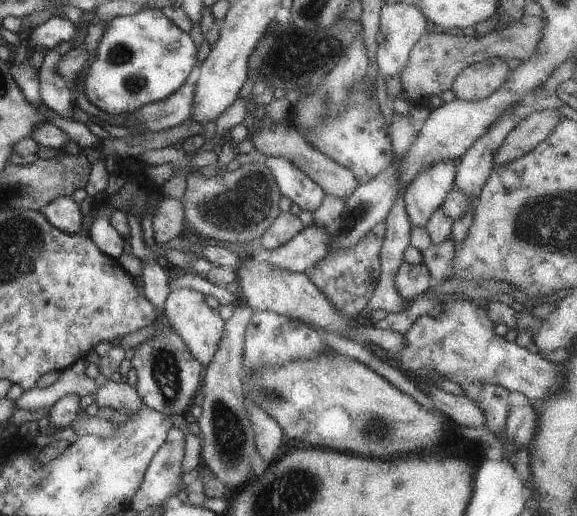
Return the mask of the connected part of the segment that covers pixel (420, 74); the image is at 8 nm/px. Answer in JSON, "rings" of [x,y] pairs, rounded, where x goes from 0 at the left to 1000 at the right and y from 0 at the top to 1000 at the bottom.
{"rings":[[[903,31],[882,52],[861,60],[856,56],[837,72],[809,72],[795,60],[752,62],[733,66],[712,89],[705,126],[693,145],[695,172],[712,186],[712,196],[724,200],[731,192],[761,186],[763,178],[776,174],[789,147],[809,128],[846,110],[896,112],[903,118],[927,109],[932,97],[945,39],[927,31]]]}

